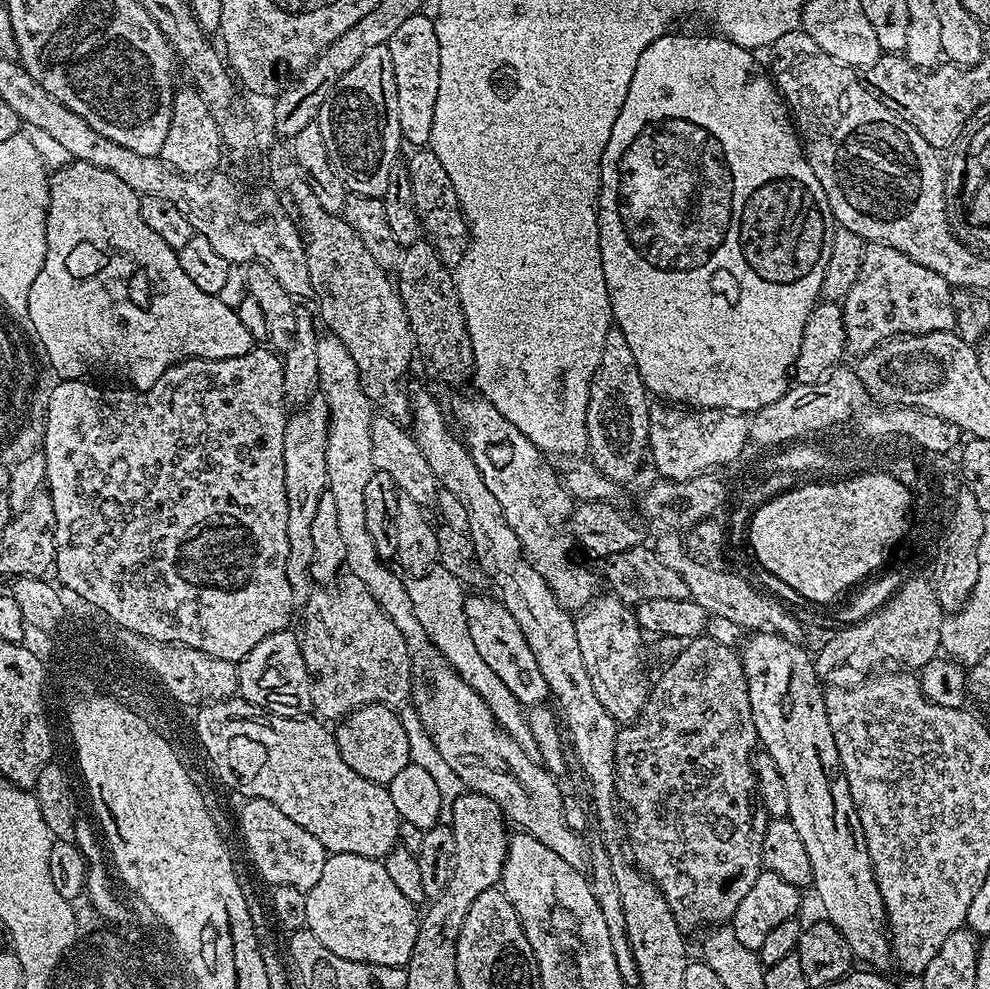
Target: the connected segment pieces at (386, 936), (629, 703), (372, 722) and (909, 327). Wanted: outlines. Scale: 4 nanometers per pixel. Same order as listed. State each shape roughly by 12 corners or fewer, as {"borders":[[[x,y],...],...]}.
{"borders":[[[333,852],[306,928],[338,958],[404,968],[420,921],[383,862]],[[600,594],[575,617],[598,702],[635,720],[650,676],[635,611]],[[367,704],[335,725],[342,762],[388,785],[412,763],[408,724]],[[885,244],[842,301],[847,351],[953,331],[953,287]]]}

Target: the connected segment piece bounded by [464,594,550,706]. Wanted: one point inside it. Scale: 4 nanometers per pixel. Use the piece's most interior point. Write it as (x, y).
(499, 640)

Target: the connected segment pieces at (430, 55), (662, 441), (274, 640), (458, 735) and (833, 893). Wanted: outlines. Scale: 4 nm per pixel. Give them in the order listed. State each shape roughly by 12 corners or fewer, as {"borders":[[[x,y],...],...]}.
{"borders":[[[406,18],[387,42],[405,145],[432,143],[436,21]],[[656,402],[651,455],[665,480],[732,464],[747,415]],[[299,635],[262,638],[236,664],[239,699],[312,712]],[[316,337],[327,491],[347,571],[402,630],[418,724],[465,789],[588,866],[561,781],[432,645],[366,530],[374,406]],[[753,632],[756,739],[823,915],[872,970],[888,915],[813,657]]]}

